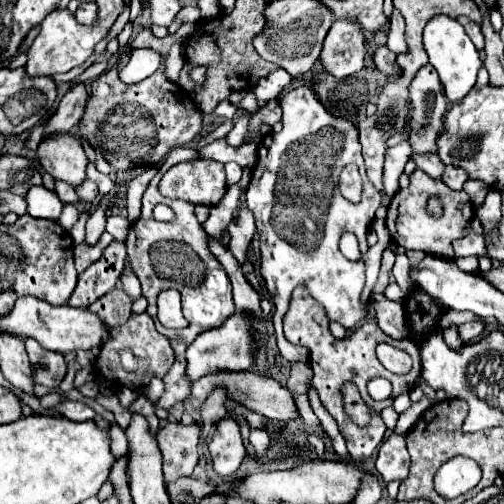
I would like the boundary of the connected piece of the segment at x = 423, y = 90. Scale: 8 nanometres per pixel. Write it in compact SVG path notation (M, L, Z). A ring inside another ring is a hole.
M427 63L411 83L411 147L417 153L435 153L435 137L443 129L447 97L435 69Z

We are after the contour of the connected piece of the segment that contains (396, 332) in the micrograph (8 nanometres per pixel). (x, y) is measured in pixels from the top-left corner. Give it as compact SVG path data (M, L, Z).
M373 293L369 297L369 305L375 309L377 325L395 339L407 337L407 319L403 303L391 301L385 297L385 293Z

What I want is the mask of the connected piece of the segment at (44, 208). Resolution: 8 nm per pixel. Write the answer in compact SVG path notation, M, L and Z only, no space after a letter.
M33 185L27 191L25 201L27 201L27 213L31 217L41 217L41 219L57 221L61 211L63 211L63 201L55 195L55 191L51 191L47 187Z

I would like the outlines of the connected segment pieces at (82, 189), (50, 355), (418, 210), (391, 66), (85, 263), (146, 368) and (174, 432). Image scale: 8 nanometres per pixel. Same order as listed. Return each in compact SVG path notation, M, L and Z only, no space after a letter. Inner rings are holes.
M87 179L83 181L83 185L75 187L75 191L77 191L79 199L81 199L81 201L85 201L85 203L93 203L93 201L97 199L97 195L99 195L97 185L95 185L93 181L87 181Z
M25 339L25 347L29 353L29 361L33 365L33 377L39 385L45 385L49 389L59 387L61 379L65 377L67 365L61 353L43 349L35 339Z
M415 169L411 175L411 185L409 189L401 189L389 203L387 211L387 229L391 233L391 239L401 245L403 249L417 249L427 255L437 255L443 259L451 259L459 269L463 271L475 271L479 269L479 259L477 257L455 257L453 253L453 241L461 239L465 235L465 227L469 221L475 217L475 207L471 199L467 197L465 191L453 191L447 189L443 181L431 179L427 173L421 169ZM431 195L441 195L443 205L445 205L445 215L441 219L431 219L425 211L425 201Z
M377 47L373 53L373 61L377 65L377 69L381 69L385 75L395 75L397 73L397 65L395 65L395 53L391 53L387 47Z
M108 232L101 235L101 241L97 245L73 245L73 255L75 255L75 267L79 273L83 273L95 259L101 257L101 251L113 241L113 237Z
M133 313L131 319L121 325L109 329L109 339L101 347L97 363L97 375L117 387L135 387L145 389L153 377L165 377L165 373L173 365L173 349L165 335L155 329L153 319L147 313Z
M167 423L157 431L157 445L163 453L163 473L167 483L193 473L199 461L199 433L201 427L197 423Z

